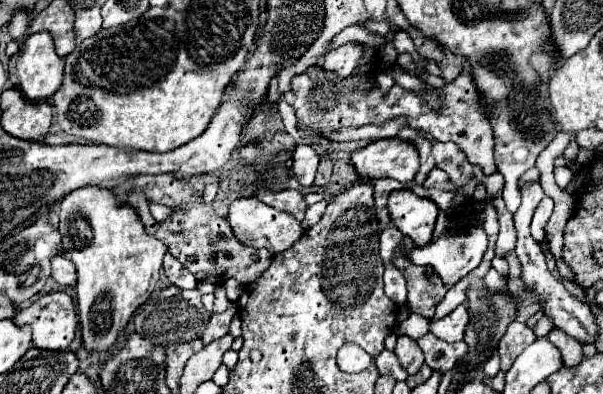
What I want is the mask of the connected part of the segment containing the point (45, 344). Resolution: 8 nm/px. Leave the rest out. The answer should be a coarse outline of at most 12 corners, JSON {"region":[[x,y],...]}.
{"region":[[50,292],[20,310],[32,346],[68,350],[78,316],[66,292]]}

